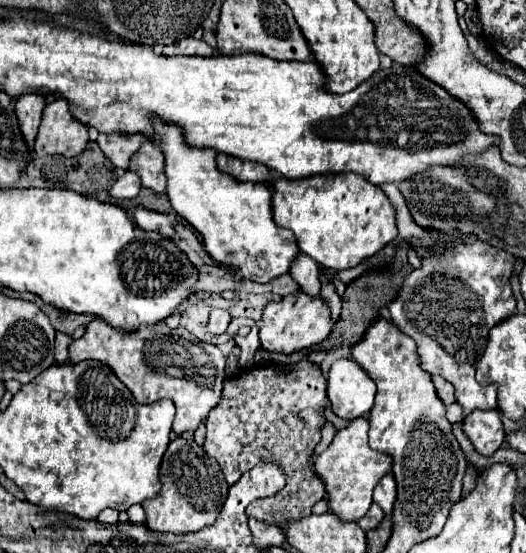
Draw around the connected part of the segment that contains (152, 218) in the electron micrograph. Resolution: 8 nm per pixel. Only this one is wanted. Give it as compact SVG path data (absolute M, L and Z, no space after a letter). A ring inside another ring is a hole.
M136 207L134 221L144 231L156 231L162 233L162 237L176 239L176 223L178 223L176 215L166 215L166 213L156 213L156 211L146 211L142 207Z

